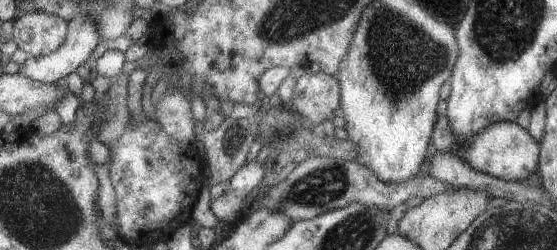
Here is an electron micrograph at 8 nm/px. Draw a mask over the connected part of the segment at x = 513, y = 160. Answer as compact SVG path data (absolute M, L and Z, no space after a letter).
M446 115L437 116L434 128L431 132L431 142L435 146L435 150L442 152L452 152L458 158L468 162L472 168L476 168L478 172L488 174L494 178L499 178L505 181L525 181L528 176L537 172L539 145L527 130L518 126L515 122L495 122L489 124L476 132L468 142L460 144L452 132L448 124Z

